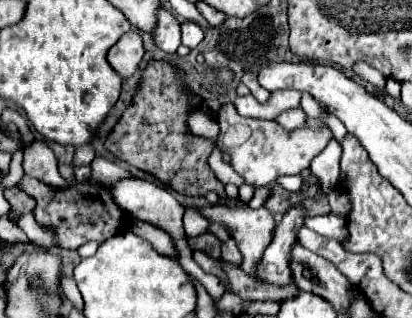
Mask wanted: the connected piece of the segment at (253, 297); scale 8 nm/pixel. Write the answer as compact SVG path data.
M224 263L224 271L230 279L232 293L236 293L236 295L240 295L242 299L248 299L248 301L258 301L258 299L262 299L262 301L266 301L266 299L284 301L284 299L290 299L290 295L298 295L298 291L300 291L292 283L286 285L286 287L264 285L264 281L256 281L256 277L246 275L242 269L238 269L230 263Z

